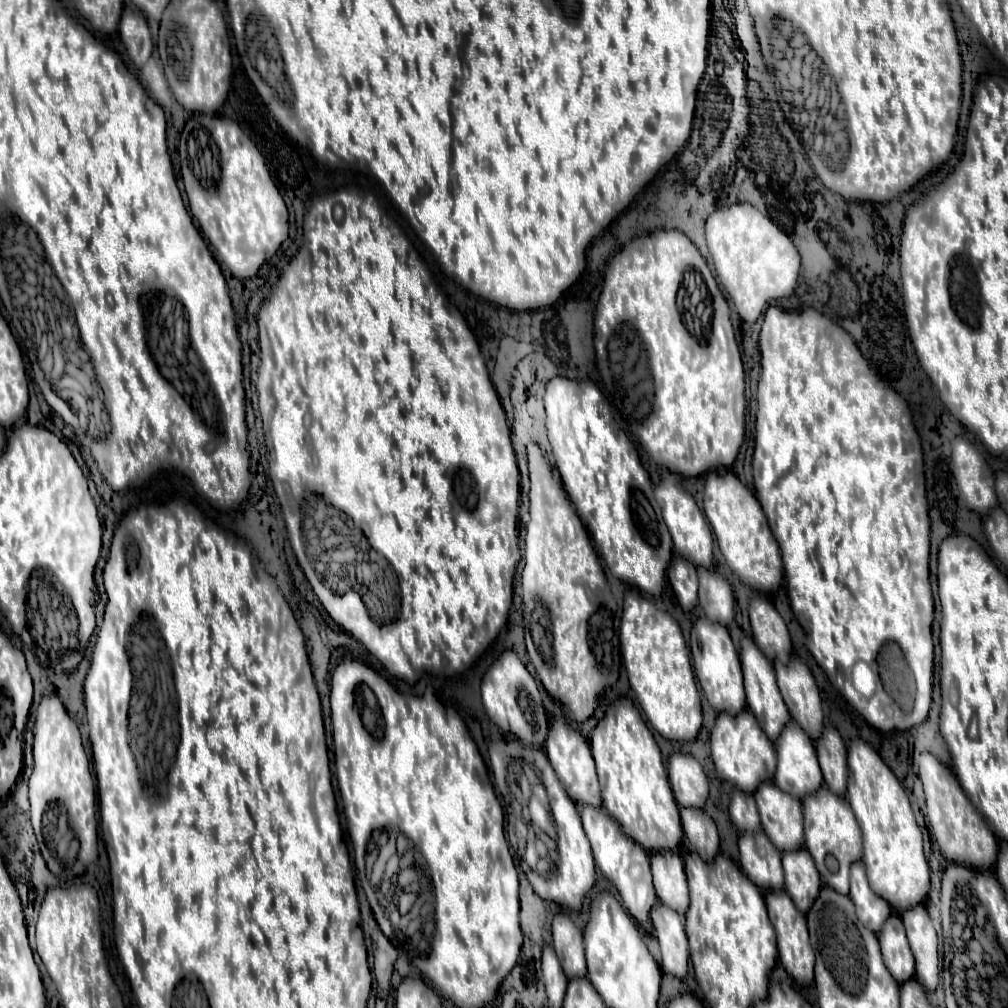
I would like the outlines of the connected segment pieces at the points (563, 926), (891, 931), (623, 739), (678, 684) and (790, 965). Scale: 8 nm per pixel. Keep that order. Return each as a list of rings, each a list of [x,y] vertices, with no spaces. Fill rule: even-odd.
[[[557,913],[551,927],[553,949],[561,961],[561,967],[567,979],[585,977],[585,953],[583,953],[583,935],[573,925],[569,915]]]
[[[893,913],[887,919],[887,923],[879,935],[879,945],[881,945],[883,963],[889,969],[889,973],[893,975],[893,979],[897,983],[905,983],[905,981],[913,979],[913,971],[915,971],[913,953],[909,949],[905,929],[903,929],[901,917],[897,913]]]
[[[625,697],[617,699],[597,723],[589,745],[597,765],[603,807],[611,819],[647,853],[675,851],[683,839],[679,809],[659,747],[637,707]]]
[[[627,593],[619,631],[629,685],[647,723],[669,741],[693,741],[701,729],[703,711],[689,651],[677,621],[639,593]]]
[[[775,891],[765,895],[765,903],[769,911],[769,921],[777,935],[777,951],[779,951],[781,965],[797,985],[803,985],[803,987],[811,985],[813,983],[813,949],[809,943],[805,915],[801,915],[801,911],[793,907],[793,901],[789,899],[789,895],[785,895],[785,891]]]

